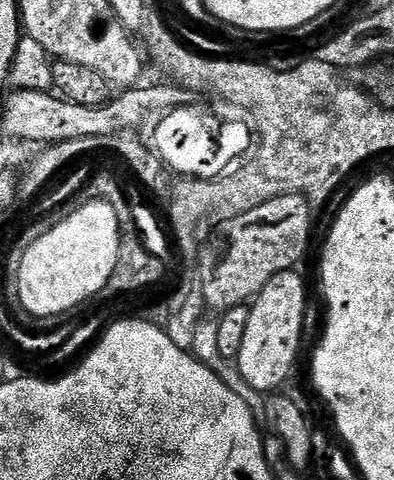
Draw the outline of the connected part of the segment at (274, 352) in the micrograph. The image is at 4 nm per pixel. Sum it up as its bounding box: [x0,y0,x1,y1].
[234,269,308,392]

